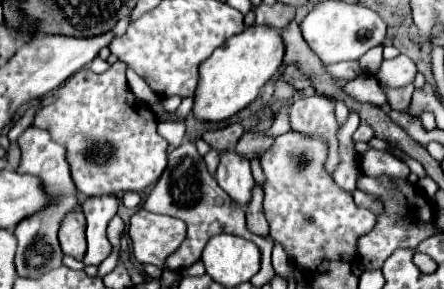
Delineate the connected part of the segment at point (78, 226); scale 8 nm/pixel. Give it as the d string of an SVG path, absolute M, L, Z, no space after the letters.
M70 211L66 219L62 219L62 227L58 231L58 241L64 255L70 255L78 261L84 259L86 253L86 217L82 211Z

